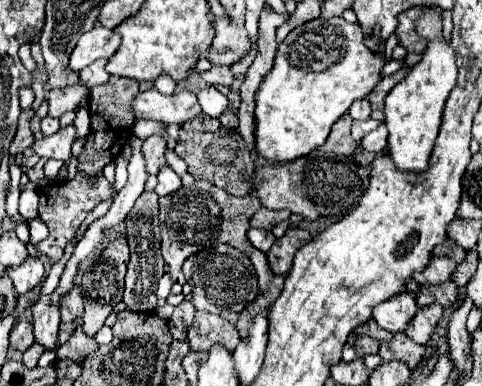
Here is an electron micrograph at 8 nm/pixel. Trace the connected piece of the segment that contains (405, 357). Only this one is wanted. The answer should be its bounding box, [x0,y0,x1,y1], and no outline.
[378,334,426,370]

